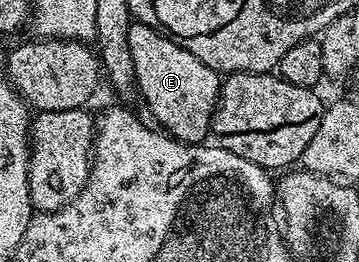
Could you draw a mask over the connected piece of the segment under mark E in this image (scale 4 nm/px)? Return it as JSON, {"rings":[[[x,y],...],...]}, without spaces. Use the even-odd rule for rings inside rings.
{"rings":[[[133,23],[130,27],[130,55],[134,58],[136,89],[144,96],[147,112],[154,115],[156,125],[169,137],[184,141],[188,145],[203,142],[209,136],[212,116],[216,114],[216,103],[220,100],[221,74],[215,73],[202,59],[194,59],[190,51],[178,47],[169,37],[163,37],[157,29],[148,25]]]}

